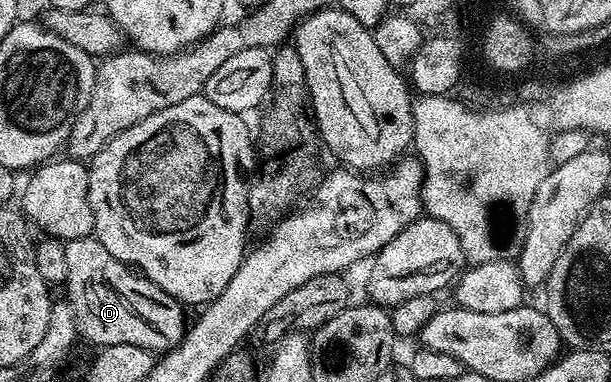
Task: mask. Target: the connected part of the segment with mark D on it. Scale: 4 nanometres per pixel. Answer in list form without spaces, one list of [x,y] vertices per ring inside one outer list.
[[[95,235],[83,236],[77,240],[69,240],[64,244],[64,249],[66,250],[66,262],[68,263],[68,268],[66,269],[66,291],[68,291],[68,293],[66,293],[66,299],[68,303],[72,305],[72,309],[76,315],[76,327],[79,335],[83,337],[83,339],[85,336],[90,343],[96,344],[95,346],[103,346],[106,344],[110,346],[122,346],[123,344],[126,346],[142,346],[147,352],[153,354],[167,353],[180,343],[180,339],[183,338],[186,331],[186,323],[184,324],[185,309],[179,300],[176,300],[170,294],[166,294],[166,290],[162,290],[153,280],[149,280],[147,276],[137,274],[129,265],[124,264],[120,260],[116,260],[114,254],[110,254],[110,250],[106,250],[106,246],[102,246],[102,242],[96,240]]]

